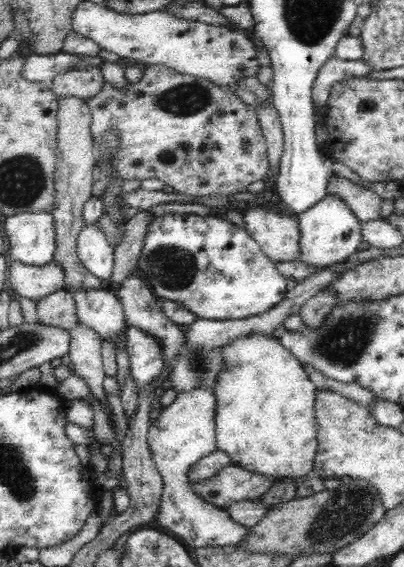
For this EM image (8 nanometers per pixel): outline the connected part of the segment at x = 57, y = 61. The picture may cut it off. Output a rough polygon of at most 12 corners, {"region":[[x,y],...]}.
{"region":[[30,54],[22,74],[49,85],[53,77],[82,65],[76,54]]}

